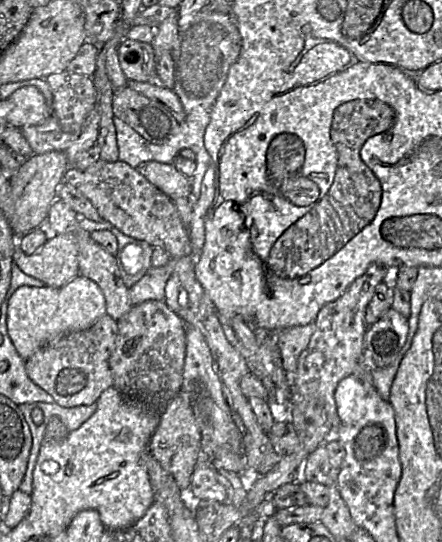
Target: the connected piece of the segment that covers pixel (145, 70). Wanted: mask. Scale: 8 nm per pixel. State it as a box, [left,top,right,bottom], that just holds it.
[118,37,155,82]

